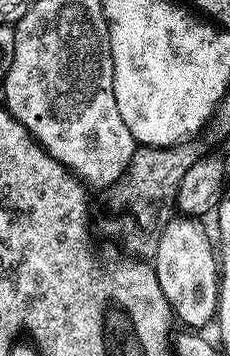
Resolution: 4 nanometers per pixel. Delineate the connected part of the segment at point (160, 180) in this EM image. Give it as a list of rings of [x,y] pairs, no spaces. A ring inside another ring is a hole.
[[[187,142],[177,146],[139,146],[129,168],[118,181],[117,190],[123,193],[123,198],[115,202],[115,226],[123,237],[122,249],[130,252],[136,259],[154,259],[157,244],[161,244],[161,232],[165,232],[165,228],[171,223],[173,217],[172,203],[177,196],[177,188],[181,184],[181,176],[185,176],[185,172],[189,172],[189,168],[193,168],[193,164],[200,161],[201,153],[199,154],[198,148],[193,145],[195,144]]]

